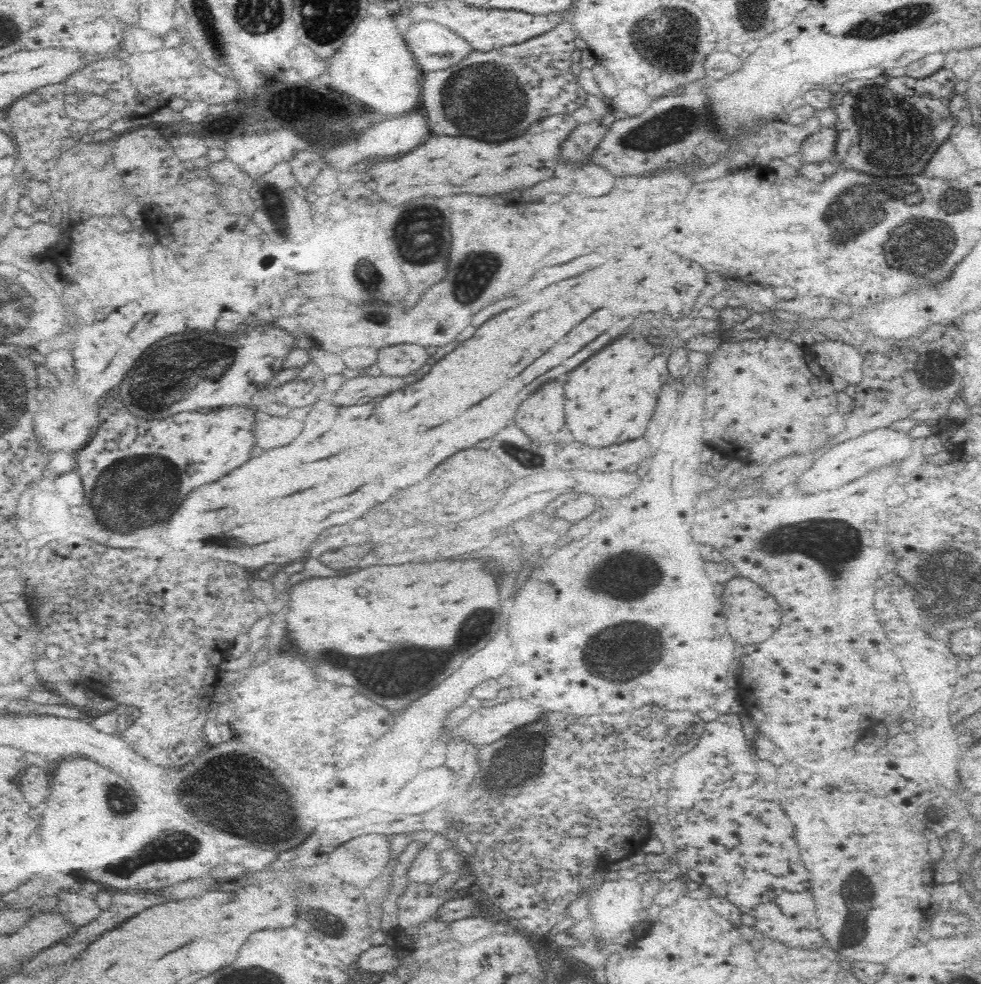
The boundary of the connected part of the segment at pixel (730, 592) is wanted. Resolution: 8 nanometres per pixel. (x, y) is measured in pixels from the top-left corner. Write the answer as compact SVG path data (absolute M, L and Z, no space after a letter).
M733 576L726 582L726 590L722 594L722 606L724 606L724 616L727 619L727 631L730 632L732 639L738 648L745 645L755 645L761 643L779 628L782 624L780 618L780 607L778 602L761 588L761 585L752 582L742 576Z

